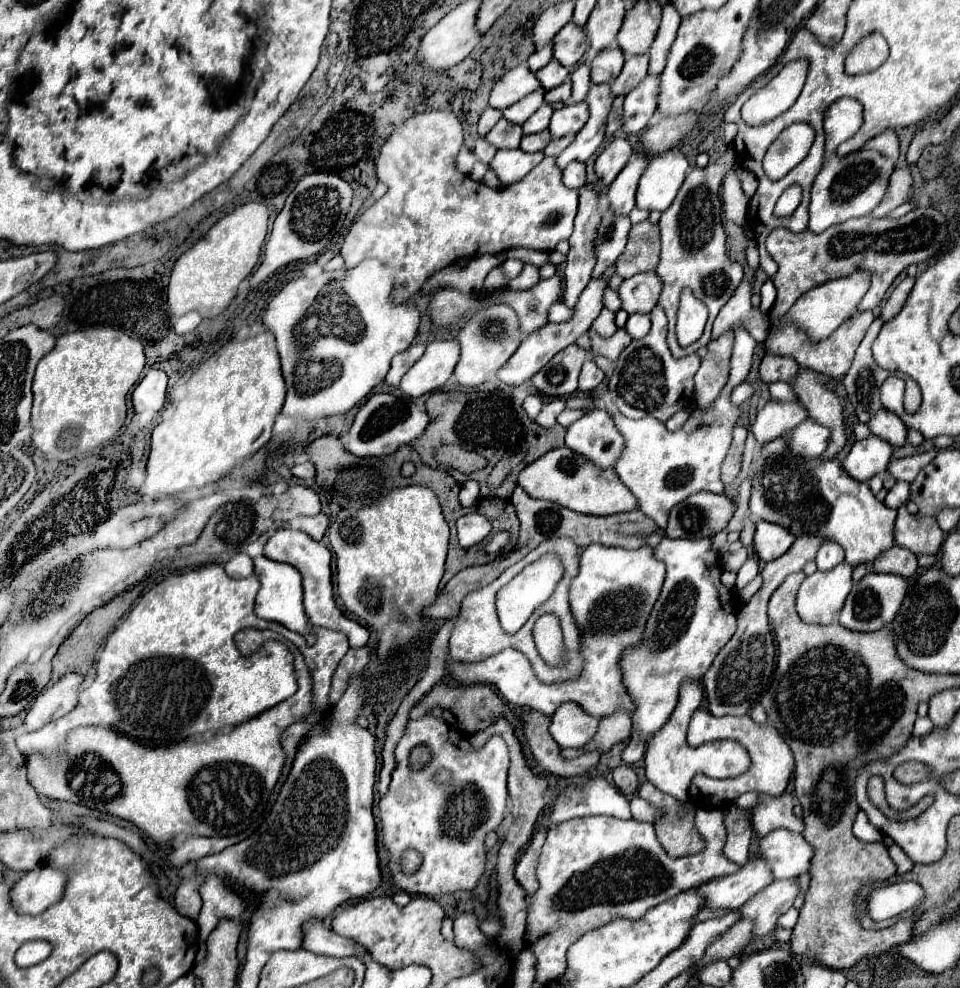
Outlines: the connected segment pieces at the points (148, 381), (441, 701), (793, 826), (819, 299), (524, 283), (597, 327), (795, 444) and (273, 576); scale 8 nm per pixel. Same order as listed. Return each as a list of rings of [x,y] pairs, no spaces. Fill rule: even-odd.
[[[150,369],[148,375],[136,385],[132,393],[132,403],[134,411],[160,411],[164,401],[166,401],[166,385],[168,385],[168,375],[160,369]]]
[[[436,685],[420,703],[416,703],[410,711],[410,719],[418,719],[418,715],[428,713],[428,709],[440,705],[442,709],[450,709],[454,713],[454,717],[458,719],[462,731],[466,733],[476,733],[486,729],[486,725],[490,725],[494,721],[494,717],[500,717],[508,711],[508,707],[500,701],[500,697],[486,685],[458,685],[458,687],[450,687],[450,685]]]
[[[782,793],[780,797],[760,795],[758,807],[752,809],[754,831],[764,837],[774,829],[788,829],[794,833],[804,831],[804,821],[792,813],[792,797],[790,793]]]
[[[860,271],[850,277],[826,281],[824,285],[818,285],[818,287],[806,291],[782,319],[772,321],[772,327],[776,329],[784,323],[794,323],[796,327],[800,327],[808,335],[808,339],[812,343],[818,343],[818,341],[830,337],[842,325],[842,321],[854,313],[856,305],[860,303],[860,299],[868,291],[868,287],[870,287],[870,273],[868,271]]]
[[[524,265],[522,273],[520,273],[516,279],[512,279],[512,281],[508,283],[508,287],[512,287],[512,291],[526,291],[526,289],[534,287],[538,281],[540,281],[540,271],[538,271],[538,267],[534,267],[534,265]]]
[[[602,309],[602,313],[596,317],[596,321],[592,323],[592,331],[604,339],[612,337],[616,333],[616,323],[614,323],[614,313],[608,309]]]
[[[804,419],[804,423],[786,431],[782,437],[786,439],[786,445],[792,451],[792,455],[804,457],[804,459],[816,459],[828,447],[830,431],[828,427],[812,419]]]
[[[260,555],[254,559],[254,575],[260,581],[260,591],[256,597],[256,615],[266,621],[282,623],[290,631],[304,635],[310,643],[316,641],[316,637],[310,633],[310,621],[308,621],[308,617],[304,613],[304,605],[302,605],[302,577],[300,577],[298,569],[288,563],[278,563],[278,561],[272,561],[272,559]]]

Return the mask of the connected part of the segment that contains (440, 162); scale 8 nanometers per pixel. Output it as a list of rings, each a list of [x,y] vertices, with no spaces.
[[[426,111],[398,125],[382,145],[376,169],[378,179],[388,185],[388,191],[352,223],[340,255],[346,269],[356,267],[368,257],[380,259],[386,267],[390,267],[394,273],[394,291],[390,295],[392,303],[406,303],[420,291],[430,275],[460,259],[472,259],[488,253],[496,255],[514,247],[552,251],[556,243],[572,235],[574,217],[578,211],[578,191],[564,187],[562,171],[556,167],[554,157],[544,157],[544,161],[536,165],[532,173],[512,187],[490,189],[484,183],[472,181],[468,175],[462,177],[462,173],[456,169],[456,157],[462,149],[462,143],[462,123],[456,113]]]

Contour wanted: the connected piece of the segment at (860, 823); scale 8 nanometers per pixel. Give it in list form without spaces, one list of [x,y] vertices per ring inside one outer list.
[[[858,811],[858,817],[854,821],[854,835],[860,841],[882,841],[884,839],[884,835],[868,821],[864,811]]]

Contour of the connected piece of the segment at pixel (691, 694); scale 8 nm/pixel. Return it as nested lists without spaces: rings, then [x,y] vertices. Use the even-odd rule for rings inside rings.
[[[686,681],[682,687],[680,687],[680,701],[678,701],[678,707],[676,707],[676,713],[672,713],[670,721],[654,733],[654,737],[648,741],[648,747],[646,747],[646,753],[644,753],[644,763],[646,763],[646,779],[658,787],[660,791],[676,797],[676,799],[682,799],[682,801],[688,801],[688,787],[690,787],[690,781],[692,777],[698,773],[698,771],[704,771],[708,769],[706,775],[714,777],[714,779],[722,779],[722,775],[718,771],[722,771],[722,753],[720,751],[704,751],[702,747],[698,749],[692,749],[688,743],[686,743],[686,729],[688,729],[688,723],[690,723],[690,717],[692,713],[698,709],[702,701],[702,689],[696,681]],[[700,761],[708,761],[704,767]]]

